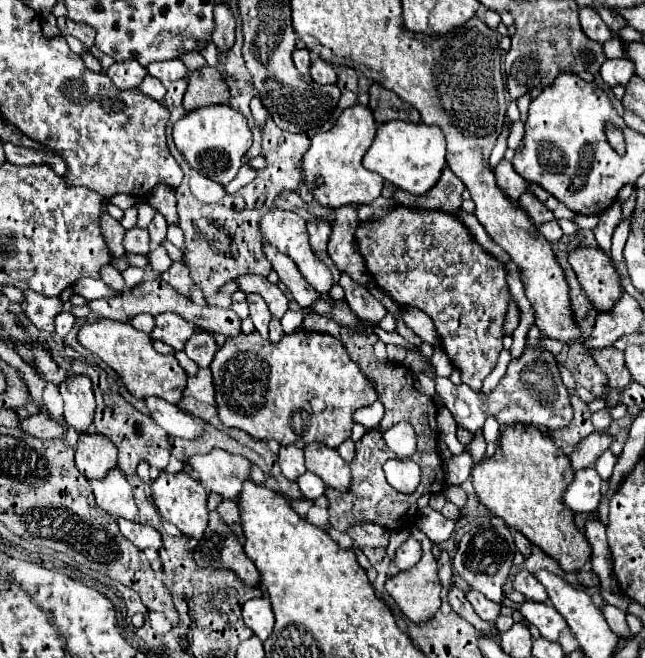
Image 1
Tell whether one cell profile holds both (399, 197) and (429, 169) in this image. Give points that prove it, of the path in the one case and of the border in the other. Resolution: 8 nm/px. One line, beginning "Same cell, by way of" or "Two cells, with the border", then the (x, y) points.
Two cells, with the border (397, 189), (405, 190), (414, 196), (426, 194), (438, 183), (443, 169), (447, 165)

